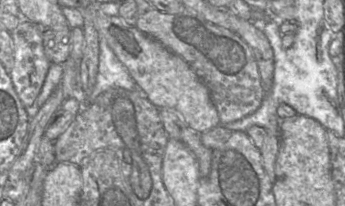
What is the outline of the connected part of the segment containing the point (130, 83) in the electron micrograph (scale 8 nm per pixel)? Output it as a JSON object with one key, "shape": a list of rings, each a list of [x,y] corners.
{"shape":[[[99,38],[99,64],[96,82],[84,105],[95,100],[102,92],[114,88],[135,90],[137,84],[104,38]]]}

